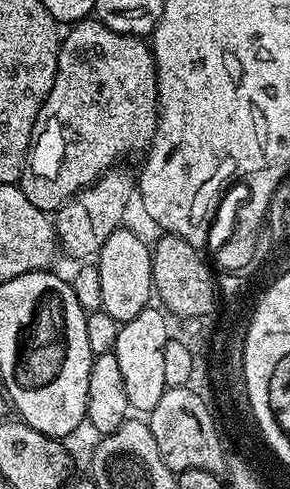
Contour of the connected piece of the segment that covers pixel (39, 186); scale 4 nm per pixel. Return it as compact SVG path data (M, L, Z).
M83 20L65 31L58 48L58 67L52 92L44 100L34 125L34 140L20 185L36 208L56 212L85 186L90 186L125 154L145 151L158 127L158 73L154 51L141 37L112 32L103 22Z

